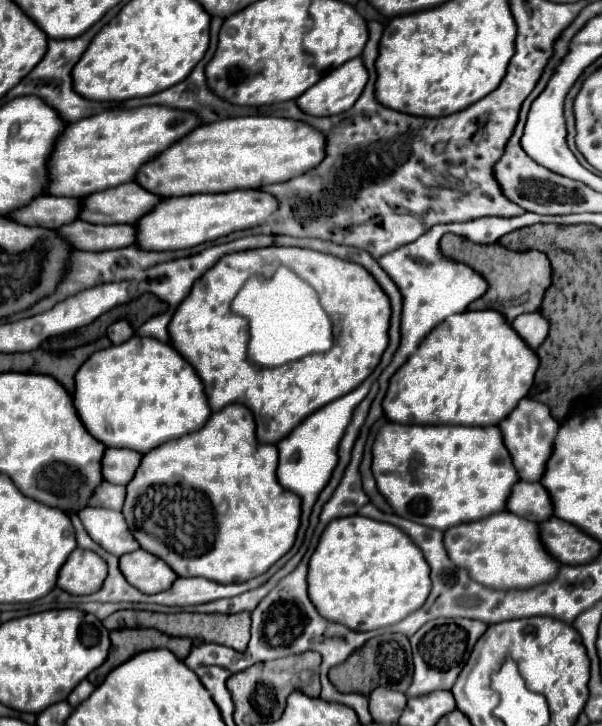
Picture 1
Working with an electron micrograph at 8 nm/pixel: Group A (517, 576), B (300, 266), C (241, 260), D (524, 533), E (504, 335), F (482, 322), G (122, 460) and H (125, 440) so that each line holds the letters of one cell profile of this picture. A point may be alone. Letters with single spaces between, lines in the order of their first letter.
A D
B C
E F
G
H

